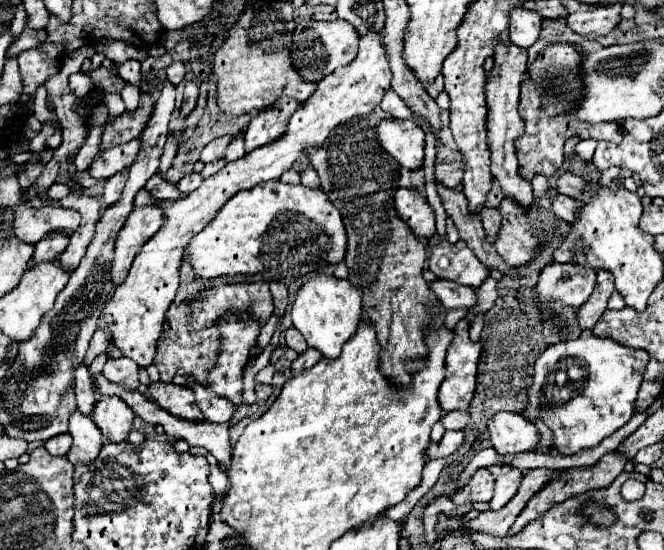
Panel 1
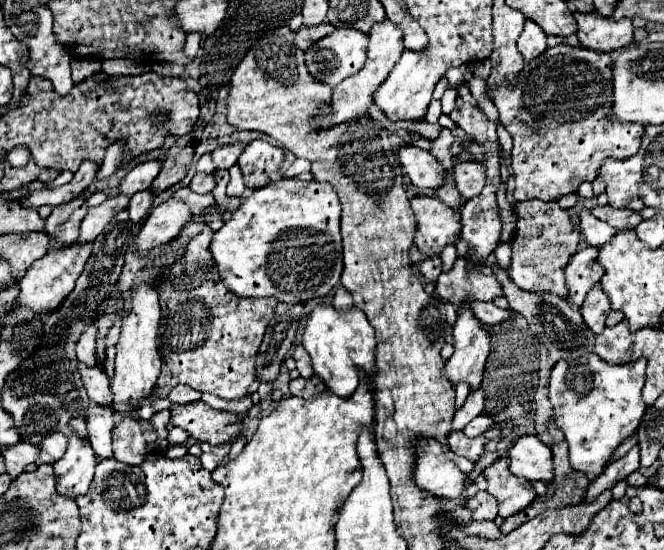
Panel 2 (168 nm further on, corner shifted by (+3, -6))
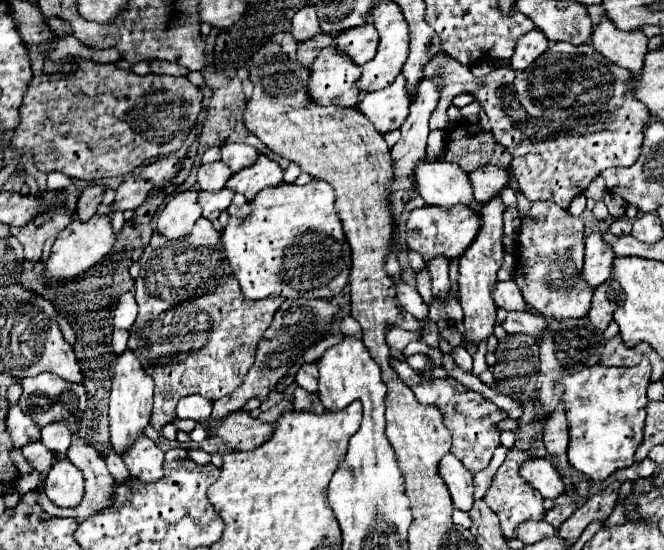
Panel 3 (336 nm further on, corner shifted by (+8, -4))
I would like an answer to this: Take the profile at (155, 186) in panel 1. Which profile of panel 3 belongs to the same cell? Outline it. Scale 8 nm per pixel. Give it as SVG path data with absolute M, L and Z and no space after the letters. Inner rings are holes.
M224 187L222 191L216 191L216 193L202 191L198 197L200 197L200 205L204 209L204 217L210 219L210 221L214 221L214 219L220 217L222 211L226 211L230 207L234 193Z

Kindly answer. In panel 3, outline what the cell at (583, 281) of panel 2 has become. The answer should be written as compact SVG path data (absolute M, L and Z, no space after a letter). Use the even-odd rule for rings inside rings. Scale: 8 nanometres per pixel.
M592 233L590 237L586 237L586 257L582 273L584 281L592 287L602 285L612 273L614 257L616 253L612 253L612 249L604 245L604 237L600 233Z

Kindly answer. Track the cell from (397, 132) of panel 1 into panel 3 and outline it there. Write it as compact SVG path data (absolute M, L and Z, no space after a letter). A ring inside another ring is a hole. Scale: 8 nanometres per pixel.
M422 161L416 167L416 191L426 205L452 209L456 205L472 205L474 193L468 173L456 163Z

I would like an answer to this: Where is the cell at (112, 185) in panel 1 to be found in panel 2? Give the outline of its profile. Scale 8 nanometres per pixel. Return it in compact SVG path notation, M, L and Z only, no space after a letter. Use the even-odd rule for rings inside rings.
M147 161L147 163L139 163L139 165L131 167L129 173L119 183L119 193L131 197L137 191L151 187L151 183L159 171L161 171L161 165L157 161Z

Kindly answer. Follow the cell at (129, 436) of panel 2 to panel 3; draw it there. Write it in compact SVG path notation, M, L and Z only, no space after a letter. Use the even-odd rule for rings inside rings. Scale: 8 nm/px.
M148 437L136 439L122 457L130 475L140 481L160 481L164 477L164 451Z

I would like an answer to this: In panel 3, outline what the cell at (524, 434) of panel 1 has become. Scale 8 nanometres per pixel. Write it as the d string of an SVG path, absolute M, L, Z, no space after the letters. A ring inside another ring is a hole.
M538 457L534 461L526 461L524 467L522 467L522 471L520 471L520 475L536 491L540 491L540 495L546 497L546 499L556 499L556 497L560 497L566 491L564 483L562 483L562 479L558 475L558 471L552 467L550 461L546 461L542 457Z

